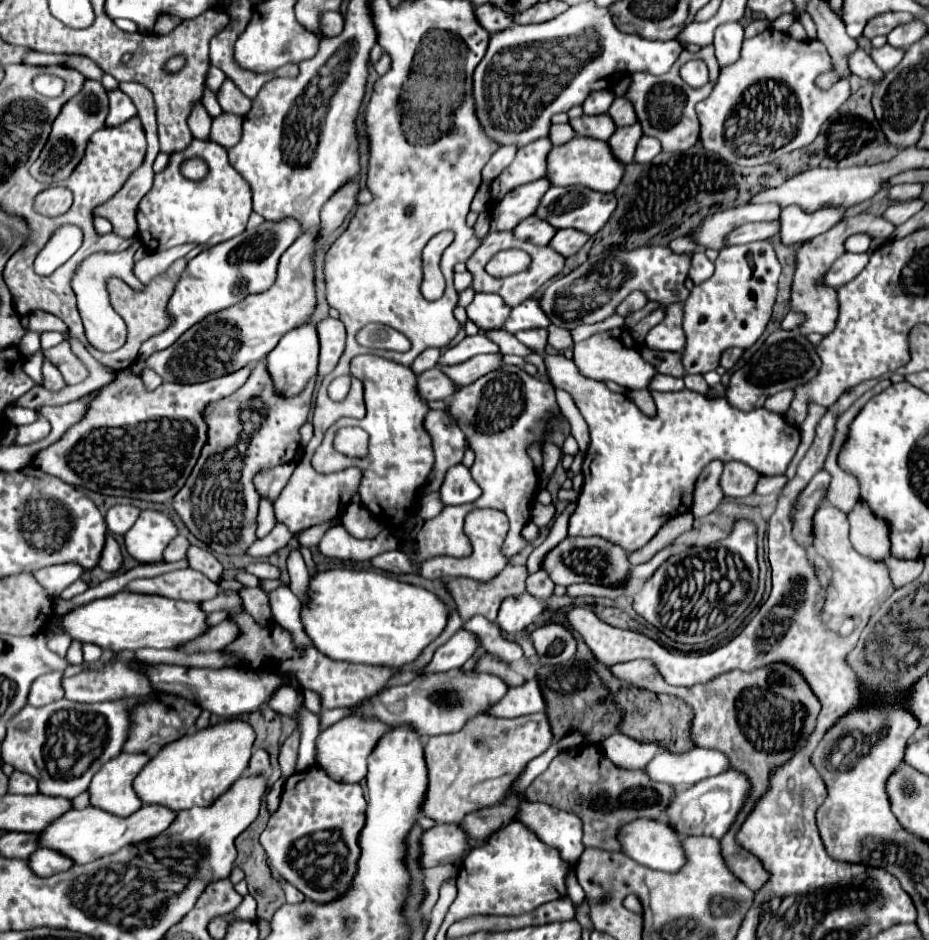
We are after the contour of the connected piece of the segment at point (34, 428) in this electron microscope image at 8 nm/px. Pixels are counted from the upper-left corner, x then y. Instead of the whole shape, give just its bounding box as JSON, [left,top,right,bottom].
[16,416,50,446]

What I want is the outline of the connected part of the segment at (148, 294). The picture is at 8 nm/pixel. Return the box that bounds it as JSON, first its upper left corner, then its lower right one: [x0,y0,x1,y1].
[90,258,186,372]

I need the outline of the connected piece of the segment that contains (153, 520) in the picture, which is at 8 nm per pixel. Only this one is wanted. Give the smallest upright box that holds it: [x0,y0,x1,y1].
[124,510,178,562]

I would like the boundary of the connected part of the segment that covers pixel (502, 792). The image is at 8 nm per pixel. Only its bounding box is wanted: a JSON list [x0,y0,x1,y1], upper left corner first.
[422,712,552,824]

